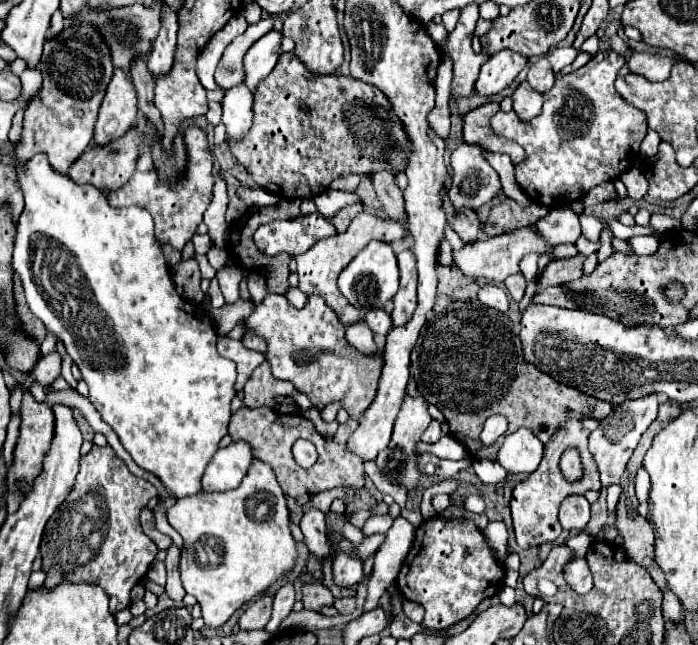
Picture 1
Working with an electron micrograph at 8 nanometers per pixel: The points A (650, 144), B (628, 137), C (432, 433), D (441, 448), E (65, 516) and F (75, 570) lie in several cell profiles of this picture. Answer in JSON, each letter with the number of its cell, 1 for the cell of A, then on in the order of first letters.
{"A":1,"B":2,"C":3,"D":4,"E":5,"F":5}

